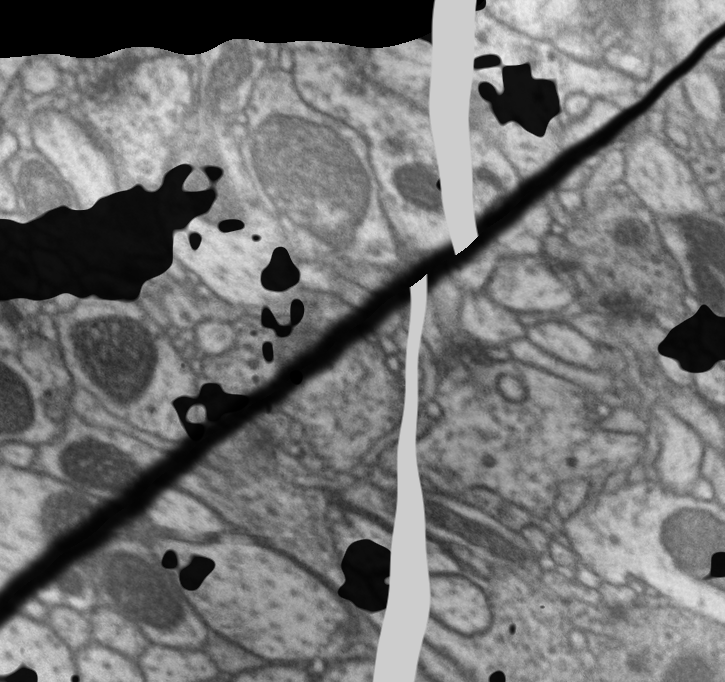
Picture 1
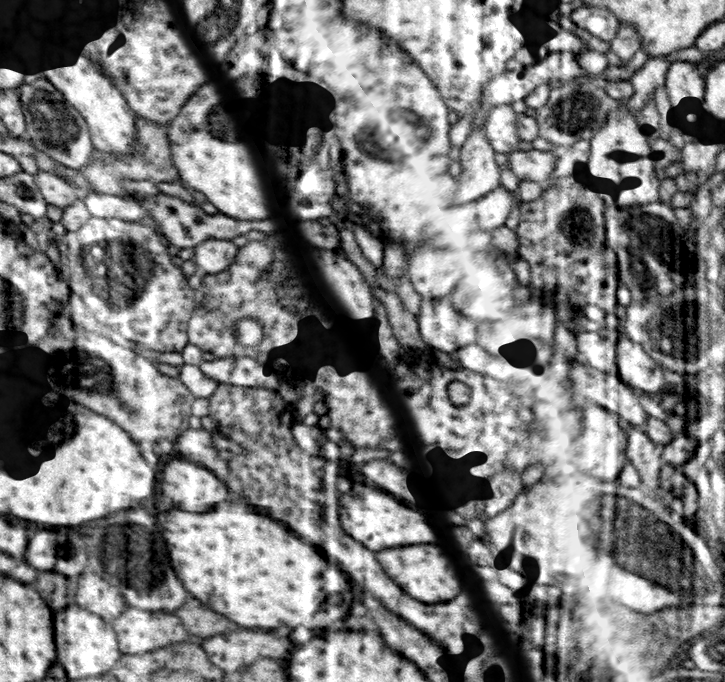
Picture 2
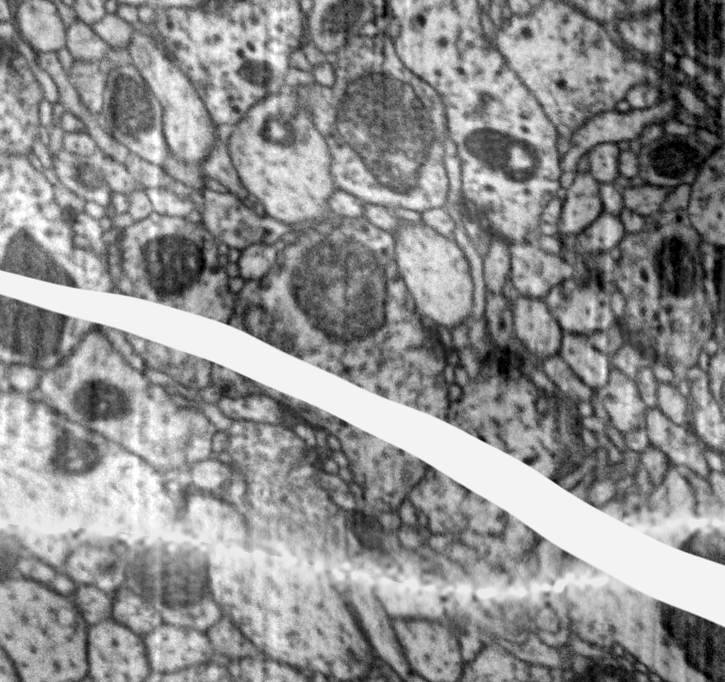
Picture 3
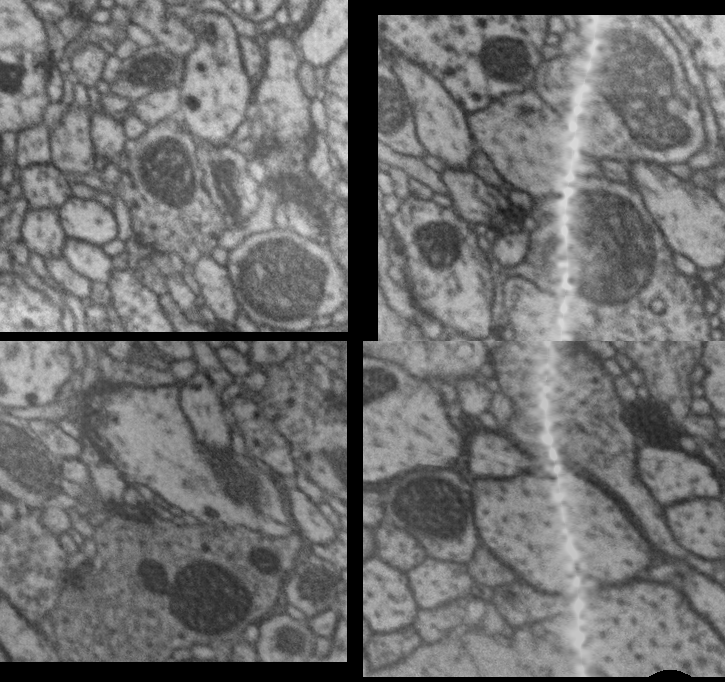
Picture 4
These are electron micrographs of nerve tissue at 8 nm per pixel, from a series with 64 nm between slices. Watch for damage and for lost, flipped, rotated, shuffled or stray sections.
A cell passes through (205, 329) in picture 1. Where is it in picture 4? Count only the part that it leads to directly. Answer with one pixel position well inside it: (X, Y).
(510, 249)

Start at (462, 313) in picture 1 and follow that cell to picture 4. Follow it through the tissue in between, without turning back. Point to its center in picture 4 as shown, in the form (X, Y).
(42, 233)

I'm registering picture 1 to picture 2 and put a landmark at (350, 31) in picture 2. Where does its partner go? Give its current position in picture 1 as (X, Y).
(377, 87)

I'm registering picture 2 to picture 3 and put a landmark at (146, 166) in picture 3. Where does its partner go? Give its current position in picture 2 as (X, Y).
(78, 176)

